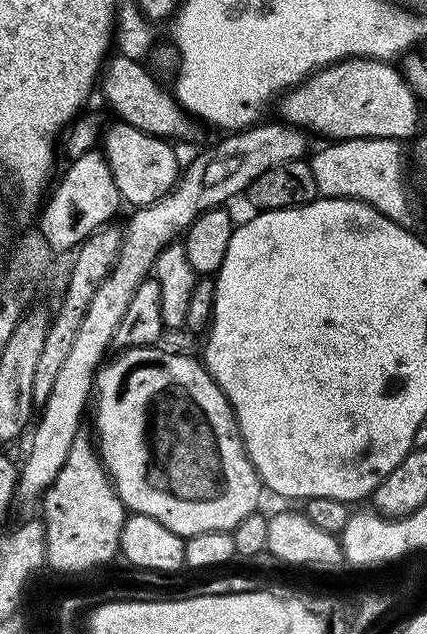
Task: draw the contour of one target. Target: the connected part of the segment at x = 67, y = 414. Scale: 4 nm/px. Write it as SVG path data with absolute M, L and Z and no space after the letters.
M283 122L264 123L233 131L213 148L198 153L192 165L179 173L178 183L167 195L154 200L152 204L137 207L134 212L136 217L128 225L123 225L120 256L116 265L98 286L82 318L82 326L78 326L78 338L74 338L74 346L70 346L70 352L66 354L66 360L54 378L54 390L50 390L46 402L39 409L40 421L36 420L31 429L33 432L32 441L28 444L28 457L24 465L21 463L18 468L16 500L19 503L35 505L58 478L72 443L76 436L81 435L84 407L87 404L89 407L94 392L94 377L102 363L100 355L107 344L109 346L113 343L116 328L122 322L138 286L153 271L156 255L166 245L173 243L175 236L172 235L175 232L183 233L206 210L227 205L227 200L234 199L239 192L240 195L247 193L250 182L254 182L258 174L270 170L270 166L278 166L287 160L303 160L309 155L310 136L304 129Z

